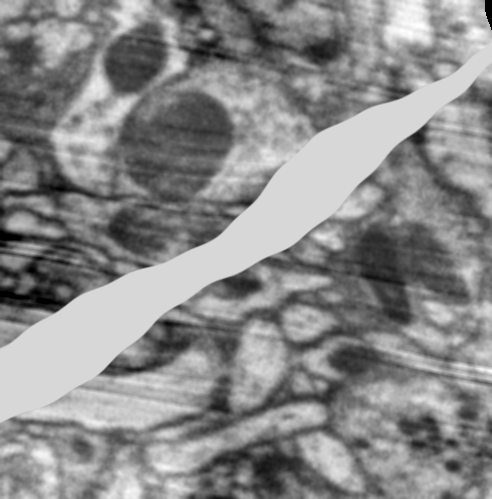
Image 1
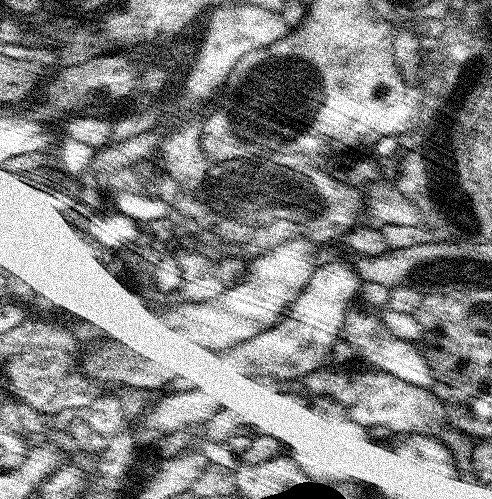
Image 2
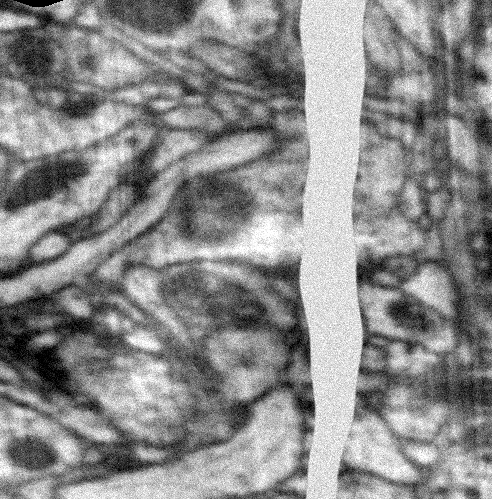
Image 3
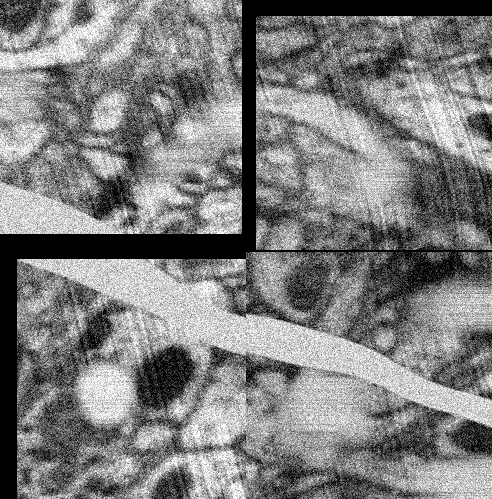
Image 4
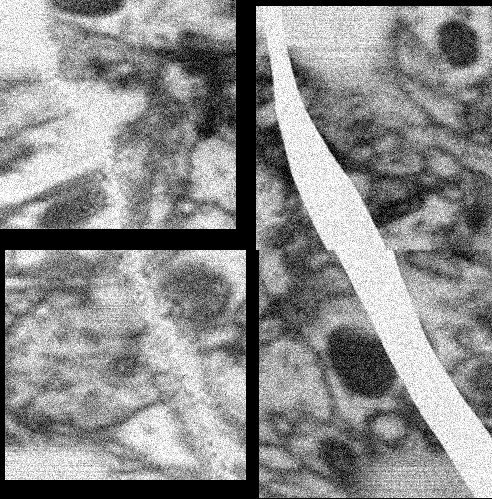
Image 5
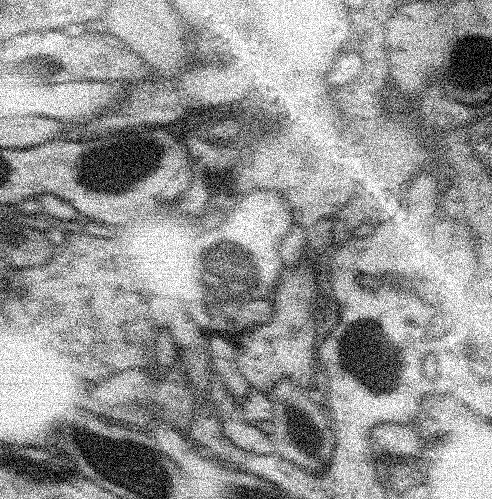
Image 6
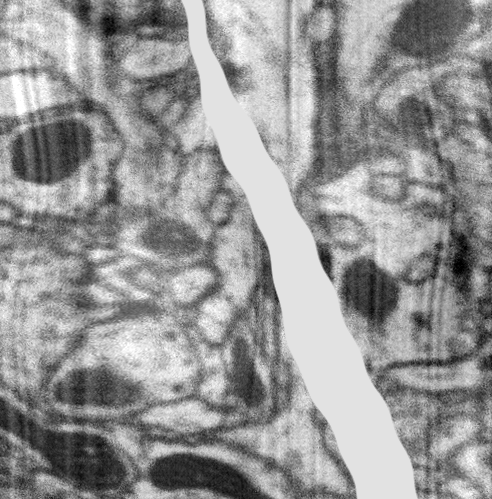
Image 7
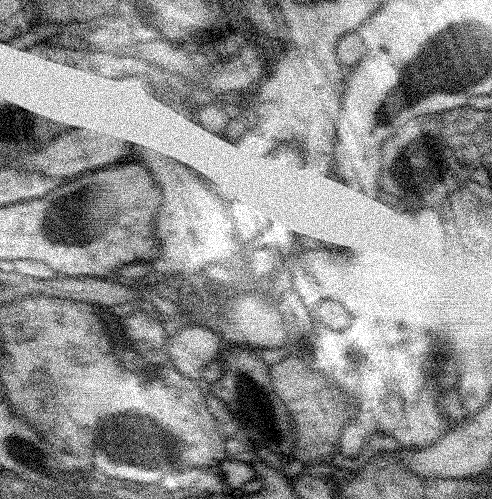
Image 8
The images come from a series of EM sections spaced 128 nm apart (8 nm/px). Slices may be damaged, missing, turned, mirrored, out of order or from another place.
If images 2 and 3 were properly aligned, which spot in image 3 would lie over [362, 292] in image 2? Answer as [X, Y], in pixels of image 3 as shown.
[362, 410]

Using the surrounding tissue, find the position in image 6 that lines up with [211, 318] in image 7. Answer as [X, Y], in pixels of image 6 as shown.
[253, 348]

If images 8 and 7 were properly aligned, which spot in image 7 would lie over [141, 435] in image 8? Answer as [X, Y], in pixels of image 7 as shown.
[109, 377]

